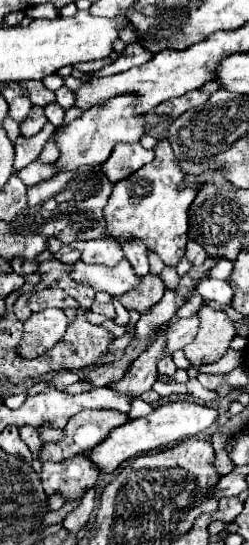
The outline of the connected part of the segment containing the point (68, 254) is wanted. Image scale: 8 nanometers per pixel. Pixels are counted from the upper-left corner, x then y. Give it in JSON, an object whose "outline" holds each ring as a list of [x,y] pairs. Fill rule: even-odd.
{"outline":[[[60,243],[60,247],[50,245],[50,251],[54,253],[54,257],[58,257],[58,259],[62,259],[62,261],[66,261],[66,263],[74,263],[74,261],[78,261],[81,258],[80,251],[70,249],[68,245],[62,245],[62,243]]]}

